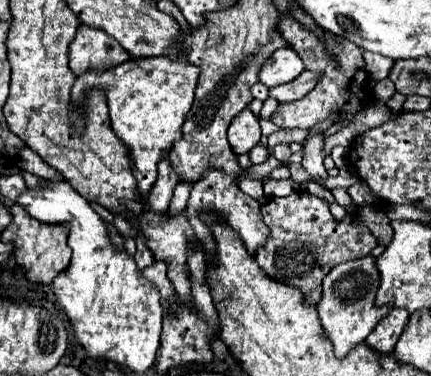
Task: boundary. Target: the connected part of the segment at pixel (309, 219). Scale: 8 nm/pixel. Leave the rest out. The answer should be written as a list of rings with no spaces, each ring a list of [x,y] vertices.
[[[297,191],[287,197],[271,197],[265,205],[261,205],[261,213],[271,233],[267,245],[259,247],[255,261],[273,281],[299,289],[307,305],[319,303],[321,281],[335,265],[361,259],[377,247],[377,239],[373,235],[369,237],[367,227],[357,215],[347,215],[337,225],[329,213],[329,205],[305,191]]]

